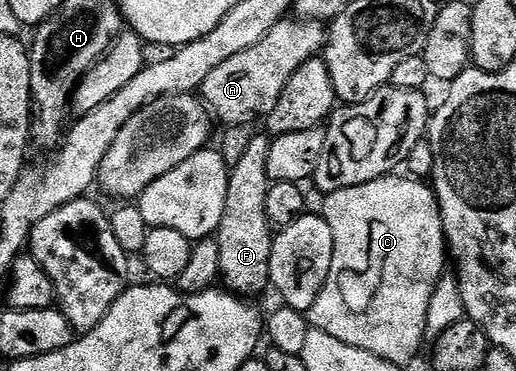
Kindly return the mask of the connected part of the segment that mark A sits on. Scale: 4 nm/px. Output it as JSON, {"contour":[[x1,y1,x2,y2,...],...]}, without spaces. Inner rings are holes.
{"contour":[[280,20,251,50,243,50,243,54,235,54,235,58,227,58,223,66,211,70,201,83,200,99,225,126,252,121,252,116,264,117,275,102,279,102,279,94,283,94,283,86,291,82,291,74,324,49,326,39,327,28,320,20]]}

